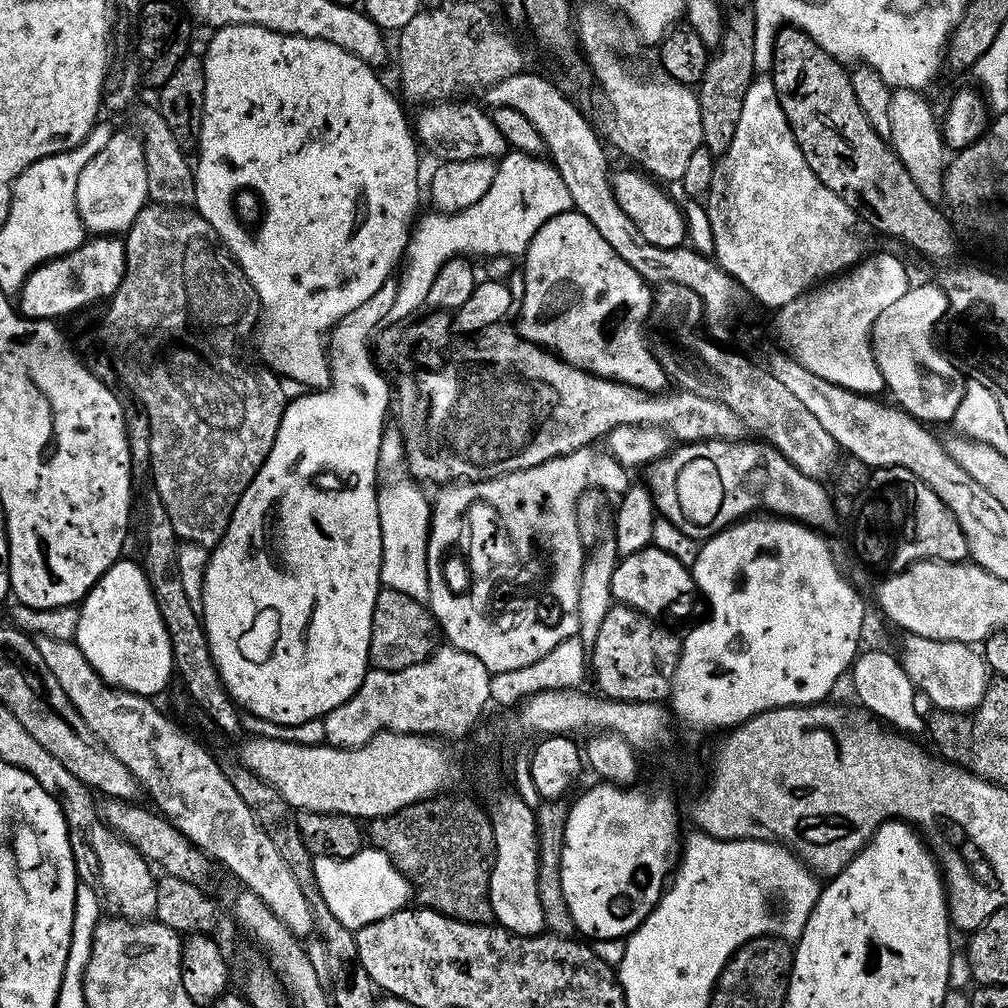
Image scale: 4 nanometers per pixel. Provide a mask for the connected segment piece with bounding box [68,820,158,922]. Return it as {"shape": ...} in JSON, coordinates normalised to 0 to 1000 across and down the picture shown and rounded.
{"shape":[[[95,813],[91,817],[70,817],[67,830],[78,868],[95,876],[100,891],[115,904],[112,906],[116,910],[132,915],[154,910],[157,873],[154,868],[151,870],[152,862],[131,837],[118,832],[106,817],[95,817]]]}

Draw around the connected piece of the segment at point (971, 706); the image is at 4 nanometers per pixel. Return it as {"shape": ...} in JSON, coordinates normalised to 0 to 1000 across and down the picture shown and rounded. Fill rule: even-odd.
{"shape":[[[900,628],[896,633],[897,645],[893,648],[893,658],[915,690],[917,688],[935,704],[964,706],[970,702],[982,676],[982,667],[975,652],[963,640],[915,633],[905,628]]]}

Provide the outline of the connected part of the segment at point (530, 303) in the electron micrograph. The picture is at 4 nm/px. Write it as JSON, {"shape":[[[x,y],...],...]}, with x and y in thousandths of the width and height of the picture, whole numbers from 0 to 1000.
{"shape":[[[566,208],[547,215],[525,240],[518,254],[520,259],[520,299],[515,299],[516,313],[520,316],[519,332],[533,341],[551,347],[561,357],[566,357],[593,373],[613,377],[617,381],[654,390],[663,373],[659,361],[639,345],[643,341],[643,313],[647,310],[647,290],[640,278],[628,268],[589,228],[576,210]]]}

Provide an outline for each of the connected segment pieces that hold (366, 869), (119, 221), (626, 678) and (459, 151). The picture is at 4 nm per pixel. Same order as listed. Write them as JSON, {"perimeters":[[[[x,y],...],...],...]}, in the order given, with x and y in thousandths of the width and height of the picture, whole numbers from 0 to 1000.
{"perimeters":[[[[362,839],[355,847],[347,851],[331,851],[330,849],[314,849],[310,854],[310,870],[313,872],[313,879],[319,891],[323,893],[323,899],[327,901],[327,907],[339,915],[339,919],[350,923],[363,919],[367,915],[375,915],[375,911],[383,911],[383,907],[391,907],[397,901],[406,900],[407,890],[411,881],[404,870],[390,859],[387,851],[375,842]]],[[[112,130],[109,141],[85,161],[77,173],[75,207],[84,227],[91,232],[123,232],[148,201],[143,140],[134,130]]],[[[618,597],[608,598],[601,613],[597,613],[593,633],[585,641],[585,671],[591,674],[594,686],[602,693],[652,696],[660,693],[665,683],[664,673],[671,670],[677,635],[651,618],[655,617]]],[[[445,97],[439,101],[425,101],[411,115],[411,134],[425,151],[430,151],[434,160],[441,159],[486,159],[500,155],[505,150],[505,144],[495,131],[494,125],[488,120],[483,110],[479,111],[472,103],[451,103],[451,98]]]]}

